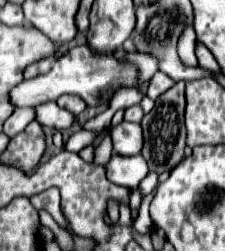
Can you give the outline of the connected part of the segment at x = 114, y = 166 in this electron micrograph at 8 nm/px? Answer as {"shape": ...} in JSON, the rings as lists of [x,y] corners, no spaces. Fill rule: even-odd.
{"shape":[[[111,155],[111,159],[105,163],[105,175],[111,183],[133,189],[139,185],[139,181],[149,173],[145,167],[145,159],[141,155]]]}

